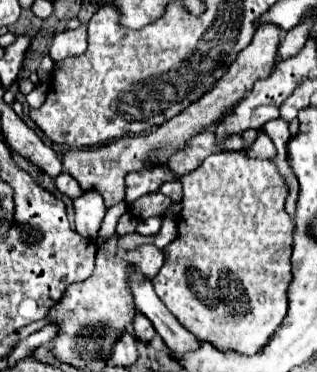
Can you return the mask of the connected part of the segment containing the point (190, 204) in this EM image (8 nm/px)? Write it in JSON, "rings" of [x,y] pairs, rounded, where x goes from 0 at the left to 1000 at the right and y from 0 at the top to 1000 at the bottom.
{"rings":[[[770,395],[770,401],[757,401],[757,406],[694,406],[694,411],[675,411],[675,417],[662,417],[662,422],[650,422],[650,427],[644,427],[644,438],[637,438],[637,444],[631,444],[631,449],[625,449],[625,454],[618,454],[618,460],[606,460],[606,465],[593,465],[593,468],[584,468],[584,470],[577,470],[577,473],[558,473],[558,470],[552,470],[552,468],[546,468],[546,465],[543,465],[543,470],[549,470],[549,476],[555,476],[555,481],[543,481],[543,487],[546,487],[546,484],[565,484],[565,487],[568,487],[568,489],[571,489],[571,492],[574,492],[574,505],[577,505],[577,530],[574,530],[574,567],[568,567],[568,573],[562,573],[562,578],[555,578],[555,605],[562,605],[562,632],[555,632],[555,642],[549,642],[549,648],[543,648],[543,653],[536,653],[536,659],[524,659],[524,664],[517,664],[517,691],[524,691],[524,707],[517,707],[517,712],[511,712],[511,723],[505,723],[505,728],[498,728],[498,739],[492,739],[492,745],[486,745],[486,750],[479,750],[479,766],[486,766],[486,782],[492,782],[492,788],[498,788],[498,793],[505,793],[505,804],[511,804],[511,809],[517,809],[517,820],[524,820],[524,825],[530,825],[530,831],[536,831],[536,836],[543,836],[543,841],[549,841],[549,852],[555,852],[555,858],[562,858],[562,863],[568,863],[568,868],[574,868],[574,879],[587,879],[587,884],[593,884],[593,890],[599,890],[599,895],[606,895],[606,901],[618,901],[618,906],[625,906],[625,911],[637,911],[637,917],[662,917],[662,922],[669,922],[669,927],[675,927],[675,933],[688,933],[688,938],[694,938],[694,944],[719,944],[719,938],[732,938],[732,944],[751,944],[751,949],[763,949],[763,954],[801,954],[801,949],[808,949],[808,944],[820,944],[820,938],[826,938],[826,933],[833,933],[833,927],[839,927],[839,922],[845,922],[845,917],[852,917],[852,906],[858,906],[858,901],[864,901],[864,890],[871,890],[871,879],[877,879],[877,874],[883,874],[883,868],[890,868],[890,858],[896,858],[896,852],[902,852],[902,836],[909,836],[909,793],[902,793],[902,777],[909,777],[909,766],[915,766],[915,750],[921,750],[921,718],[915,718],[915,685],[921,685],[921,626],[927,626],[927,594],[921,594],[921,583],[915,583],[915,578],[909,578],[909,573],[902,573],[902,562],[896,562],[896,551],[902,551],[902,535],[909,535],[909,519],[915,519],[915,508],[909,508],[909,492],[902,492],[902,481],[896,481],[896,470],[890,470],[890,465],[883,465],[883,460],[877,460],[877,449],[871,449],[871,438],[864,438],[864,433],[858,433],[858,427],[795,427],[795,422],[782,422],[782,417],[776,417],[776,406],[782,406],[782,395]]]}

